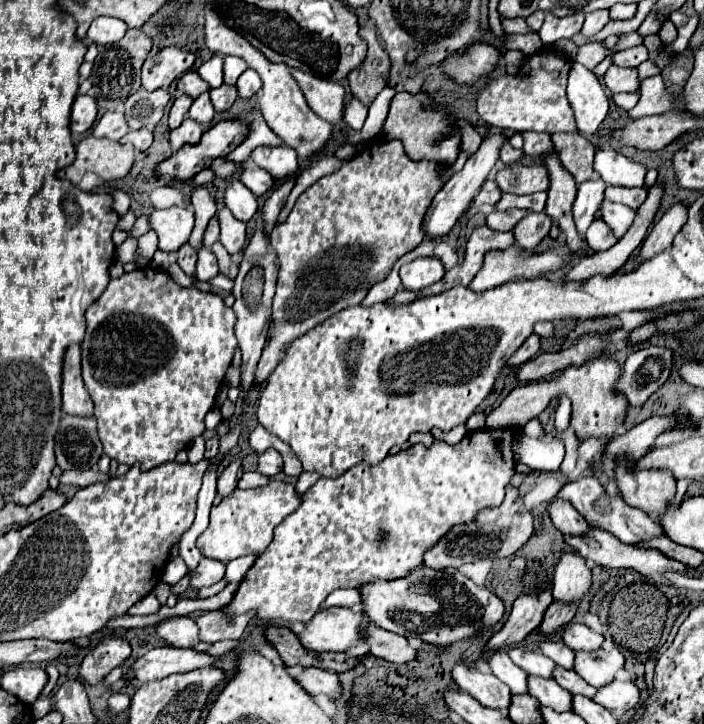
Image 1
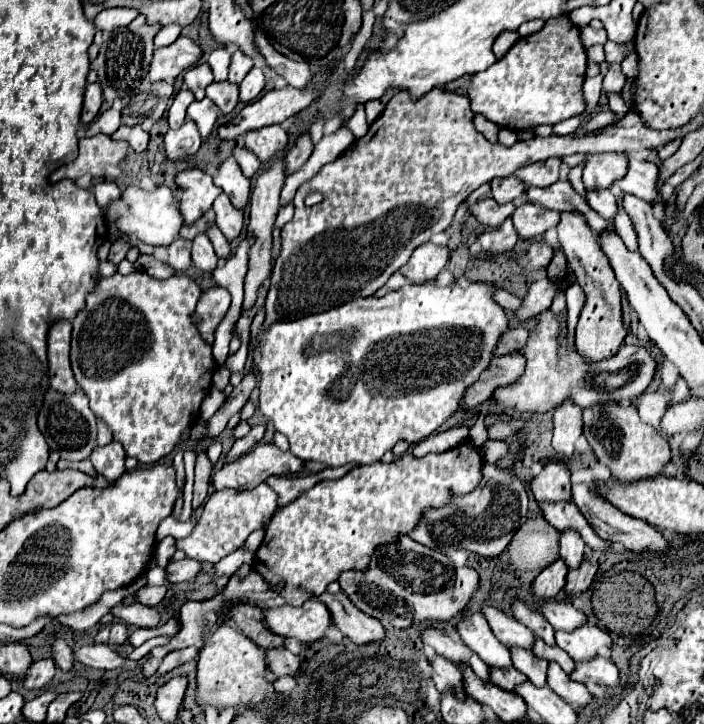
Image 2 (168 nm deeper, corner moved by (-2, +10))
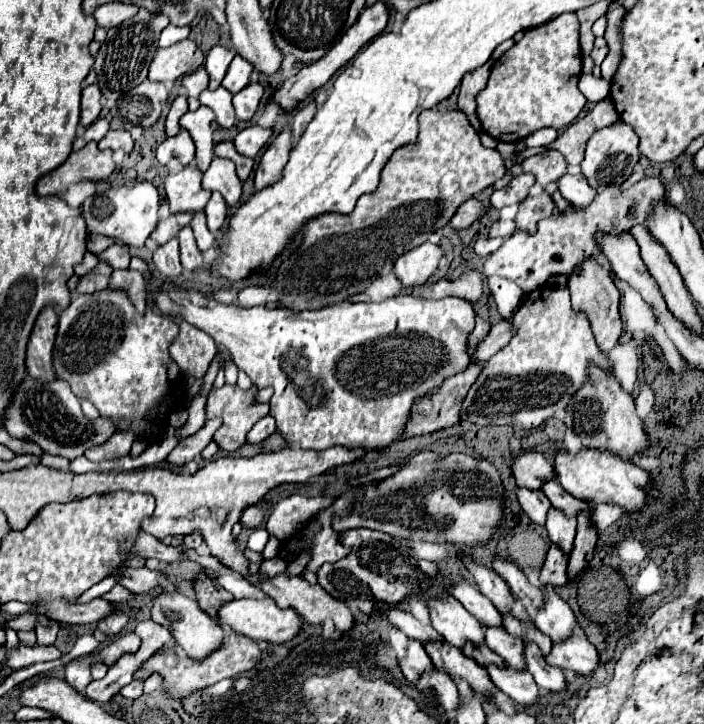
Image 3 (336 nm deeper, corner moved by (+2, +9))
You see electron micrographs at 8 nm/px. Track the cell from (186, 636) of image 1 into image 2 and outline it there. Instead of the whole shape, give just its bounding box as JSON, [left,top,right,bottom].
[110,603,160,627]

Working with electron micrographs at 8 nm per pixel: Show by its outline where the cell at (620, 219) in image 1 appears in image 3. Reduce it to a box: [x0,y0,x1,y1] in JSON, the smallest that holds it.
[558,174,596,206]

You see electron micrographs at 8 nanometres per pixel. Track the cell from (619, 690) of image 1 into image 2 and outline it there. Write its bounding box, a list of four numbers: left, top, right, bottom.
[570,655,620,687]

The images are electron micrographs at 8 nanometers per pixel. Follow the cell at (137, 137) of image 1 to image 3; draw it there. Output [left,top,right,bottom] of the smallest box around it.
[98,130,134,152]

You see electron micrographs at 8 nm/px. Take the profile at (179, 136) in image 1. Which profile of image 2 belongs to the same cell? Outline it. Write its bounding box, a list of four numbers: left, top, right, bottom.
[164,121,202,161]

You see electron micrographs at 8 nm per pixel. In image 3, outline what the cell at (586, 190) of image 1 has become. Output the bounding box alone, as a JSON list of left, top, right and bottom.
[582,122,638,188]

